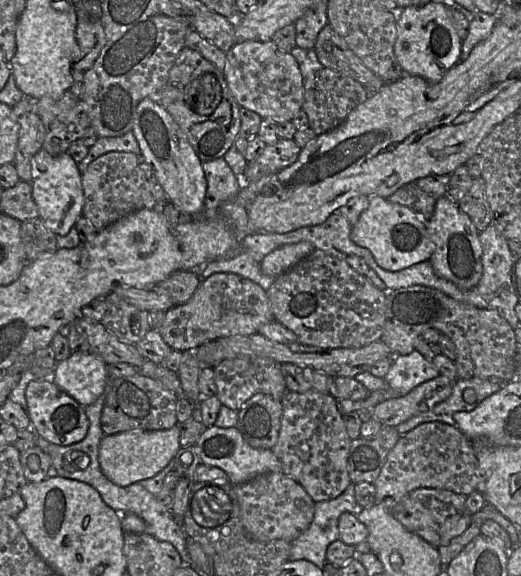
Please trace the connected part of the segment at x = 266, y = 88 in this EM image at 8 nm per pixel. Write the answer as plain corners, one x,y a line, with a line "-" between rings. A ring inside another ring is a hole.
236,42
226,52
224,77
240,107
257,113
276,124
291,122
301,110
304,87
298,64
290,53
282,52
268,42

